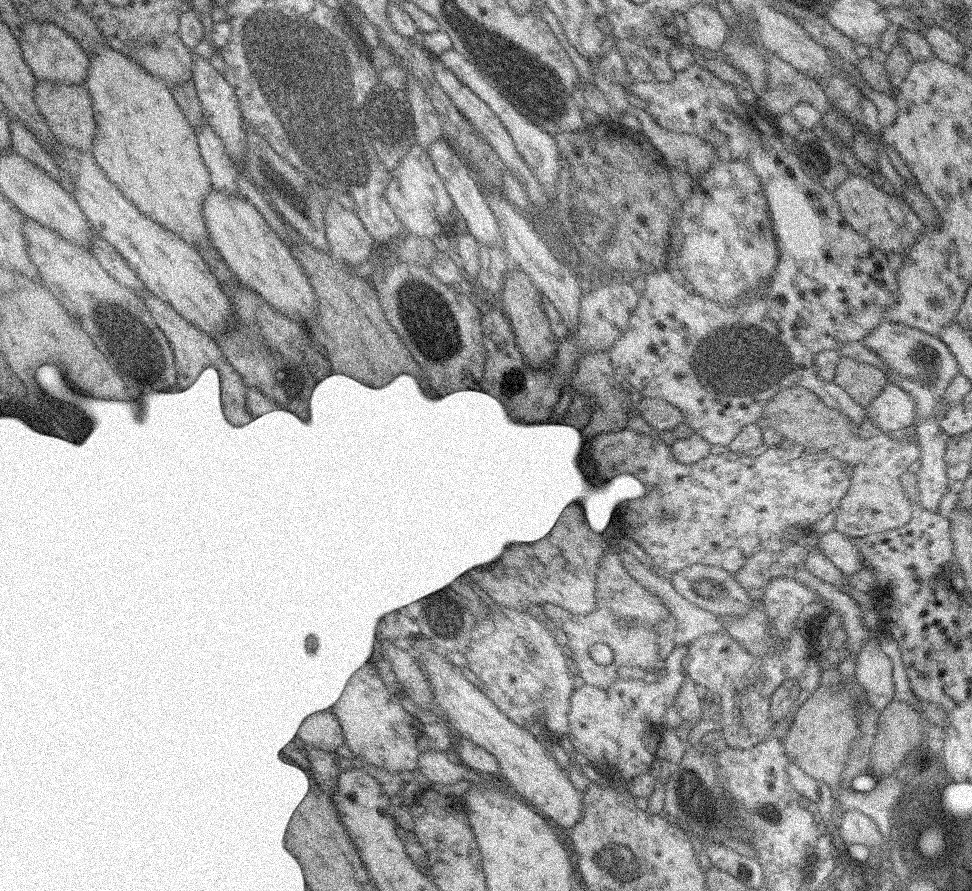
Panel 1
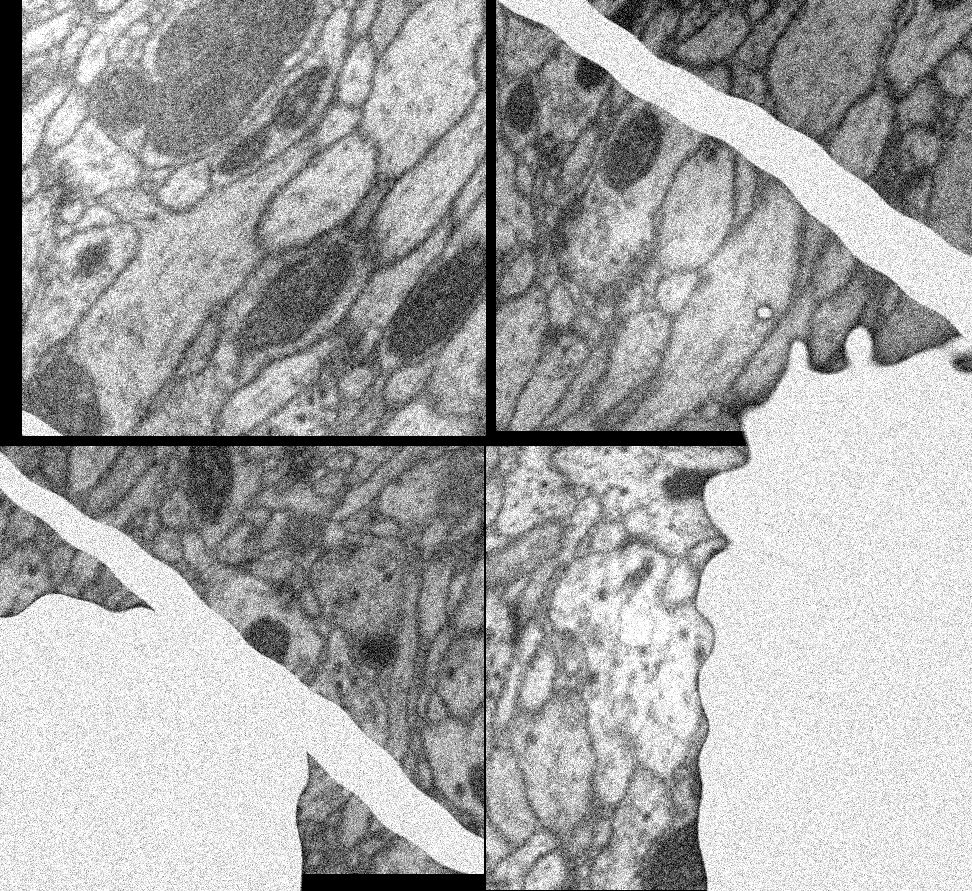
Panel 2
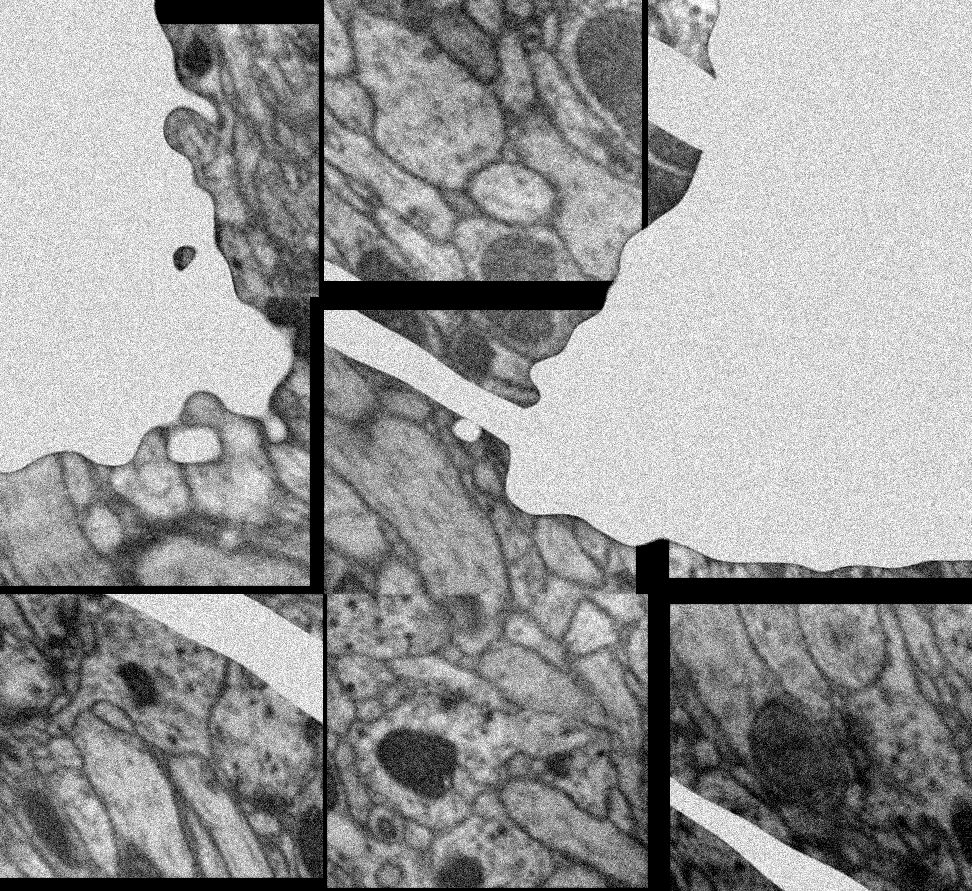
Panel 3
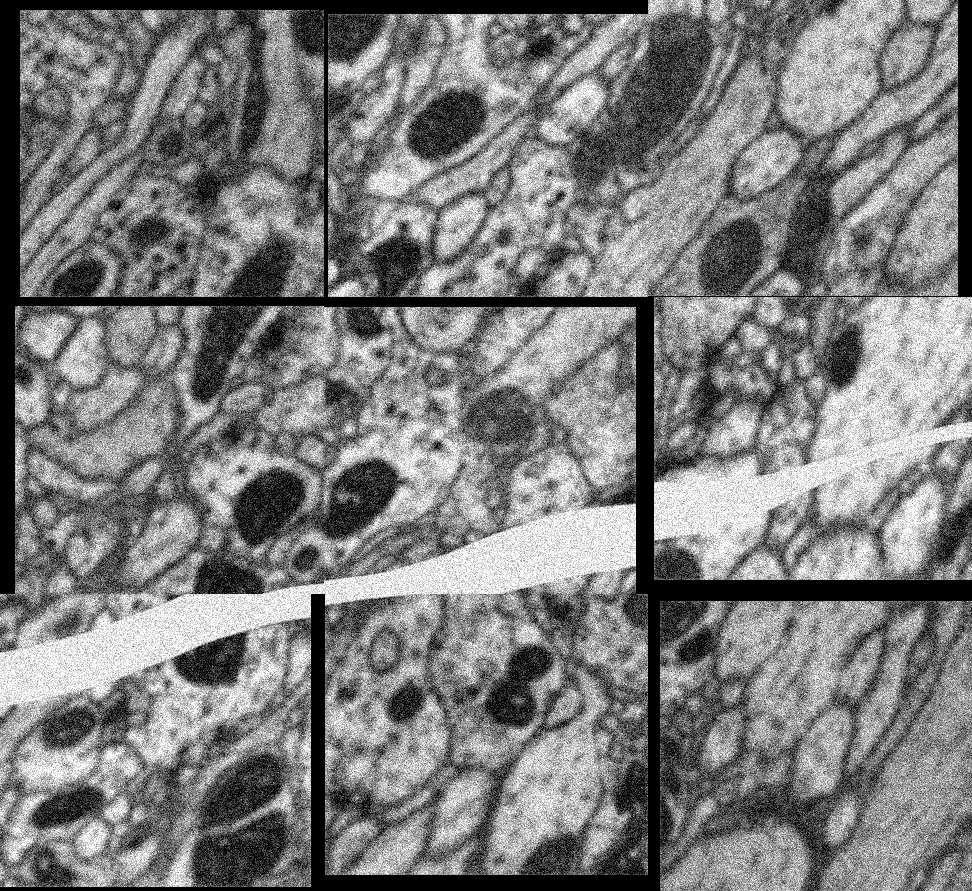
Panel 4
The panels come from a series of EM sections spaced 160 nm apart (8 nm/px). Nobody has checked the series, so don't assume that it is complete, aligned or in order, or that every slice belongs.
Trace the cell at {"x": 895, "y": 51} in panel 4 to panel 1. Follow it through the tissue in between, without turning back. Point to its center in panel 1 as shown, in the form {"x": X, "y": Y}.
{"x": 70, "y": 116}

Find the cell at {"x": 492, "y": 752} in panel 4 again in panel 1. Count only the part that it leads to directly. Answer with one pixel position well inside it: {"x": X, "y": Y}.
{"x": 523, "y": 670}

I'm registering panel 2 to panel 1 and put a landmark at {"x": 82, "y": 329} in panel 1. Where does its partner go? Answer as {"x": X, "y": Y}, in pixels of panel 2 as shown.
{"x": 472, "y": 310}

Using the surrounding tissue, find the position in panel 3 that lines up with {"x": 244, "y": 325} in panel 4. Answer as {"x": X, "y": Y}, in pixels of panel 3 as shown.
{"x": 448, "y": 599}

